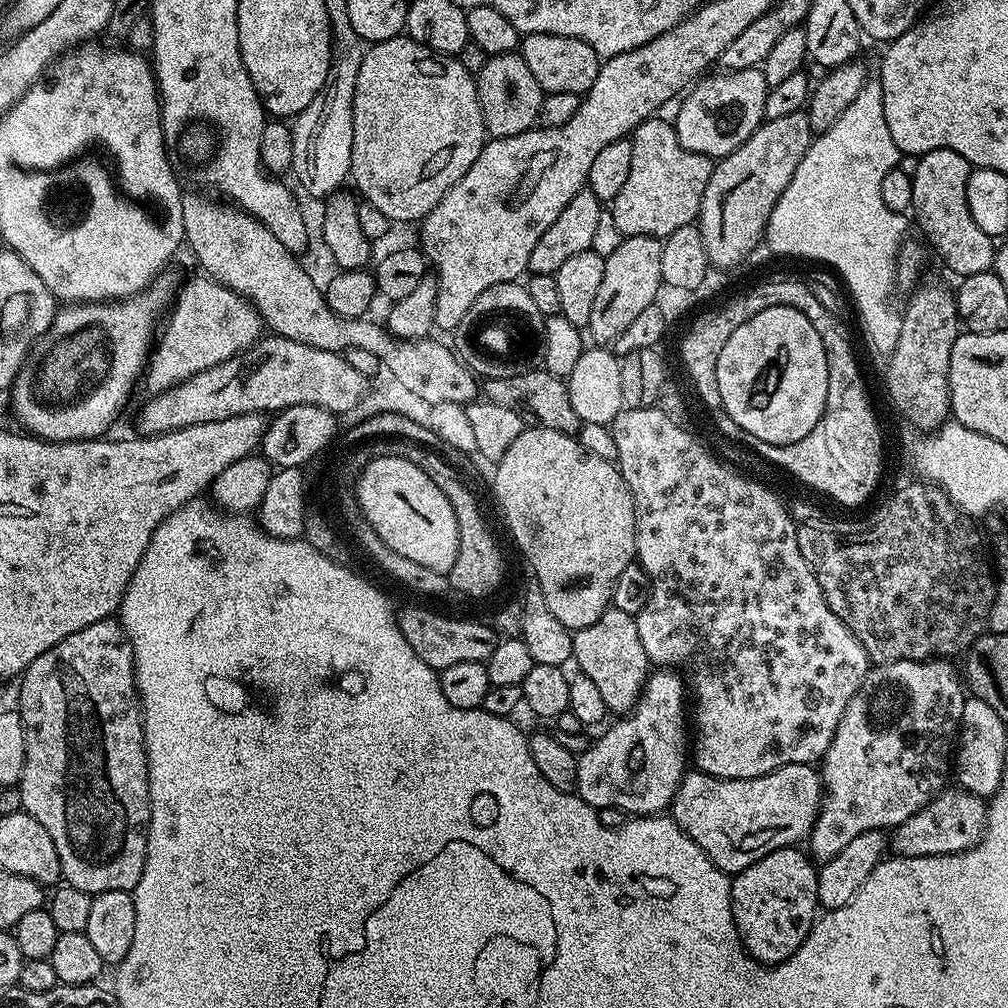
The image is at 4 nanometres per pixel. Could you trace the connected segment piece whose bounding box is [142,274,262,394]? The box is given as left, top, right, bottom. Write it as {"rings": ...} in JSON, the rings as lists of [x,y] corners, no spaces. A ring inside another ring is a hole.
{"rings":[[[197,274],[193,280],[188,280],[183,284],[184,281],[179,285],[171,301],[170,311],[167,313],[168,321],[165,322],[164,329],[162,329],[162,324],[155,337],[154,347],[151,349],[142,377],[143,387],[148,387],[149,393],[152,394],[165,392],[167,388],[172,388],[183,380],[189,380],[191,376],[202,370],[210,370],[210,366],[218,366],[218,362],[226,362],[230,357],[245,352],[262,336],[260,313],[249,300],[244,299],[234,290],[222,286],[216,280],[209,280],[203,274]]]}

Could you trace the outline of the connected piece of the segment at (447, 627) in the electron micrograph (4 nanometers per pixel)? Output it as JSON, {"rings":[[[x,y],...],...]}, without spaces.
{"rings":[[[408,608],[404,613],[399,613],[398,623],[406,642],[410,642],[410,650],[414,650],[414,654],[418,654],[426,666],[437,670],[455,666],[458,662],[487,662],[498,643],[496,631],[487,623],[443,616],[428,608]]]}

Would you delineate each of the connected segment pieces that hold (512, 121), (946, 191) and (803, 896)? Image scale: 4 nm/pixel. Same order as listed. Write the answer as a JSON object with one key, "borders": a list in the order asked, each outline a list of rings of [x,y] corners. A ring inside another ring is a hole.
{"borders":[[[[516,52],[501,56],[489,56],[488,61],[476,76],[476,93],[480,99],[480,109],[484,126],[489,137],[522,134],[540,119],[540,107],[546,93],[538,86],[530,66]]],[[[939,148],[925,152],[912,175],[914,198],[911,215],[914,220],[916,215],[916,220],[924,231],[923,239],[927,247],[931,251],[933,248],[940,255],[941,262],[950,271],[957,272],[957,277],[960,278],[970,274],[982,274],[996,263],[997,245],[993,237],[975,224],[974,218],[970,218],[970,206],[966,206],[966,182],[972,169],[966,158],[962,158],[962,154]]],[[[796,846],[776,849],[731,877],[732,913],[744,951],[765,966],[790,958],[818,919],[818,868],[800,850]]]]}

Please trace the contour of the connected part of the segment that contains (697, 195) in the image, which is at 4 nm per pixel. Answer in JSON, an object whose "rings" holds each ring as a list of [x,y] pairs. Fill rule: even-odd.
{"rings":[[[660,119],[644,120],[630,133],[630,175],[622,190],[610,201],[610,214],[621,237],[663,238],[674,234],[674,230],[682,230],[682,226],[693,223],[700,215],[702,194],[706,194],[713,161],[686,150],[686,146],[678,142],[675,127]]]}

